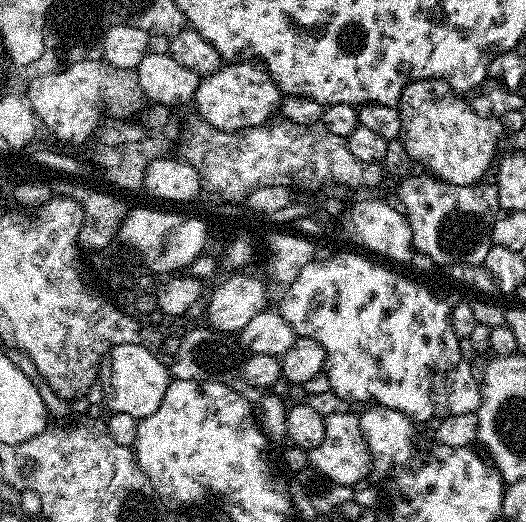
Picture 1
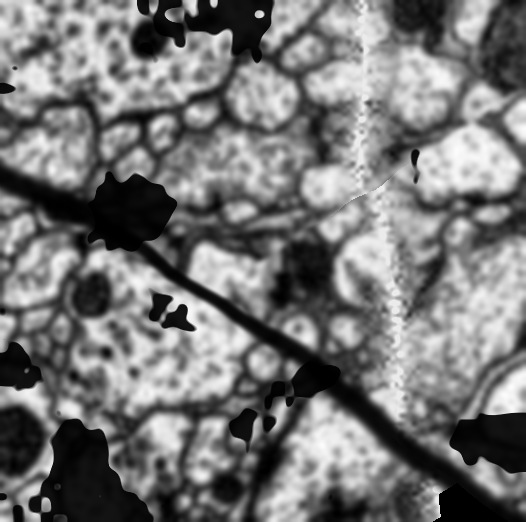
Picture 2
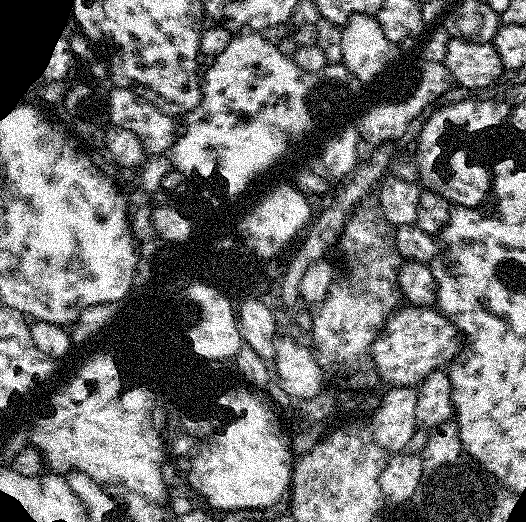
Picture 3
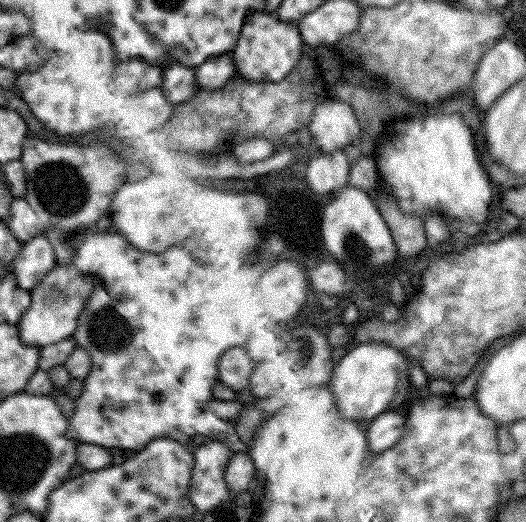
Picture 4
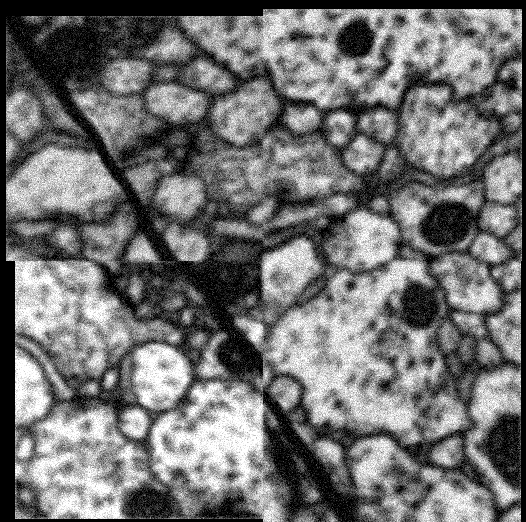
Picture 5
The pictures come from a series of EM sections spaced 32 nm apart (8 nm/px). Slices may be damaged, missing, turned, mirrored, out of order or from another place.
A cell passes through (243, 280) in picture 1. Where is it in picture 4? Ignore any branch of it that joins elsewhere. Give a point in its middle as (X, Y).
(284, 289)

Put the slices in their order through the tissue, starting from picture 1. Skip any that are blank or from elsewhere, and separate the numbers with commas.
1, 2, 5, 4, 3

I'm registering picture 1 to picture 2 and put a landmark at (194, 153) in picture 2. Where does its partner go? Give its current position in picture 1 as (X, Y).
(310, 141)

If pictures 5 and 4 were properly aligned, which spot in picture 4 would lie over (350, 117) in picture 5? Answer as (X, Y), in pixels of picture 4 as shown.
(169, 72)

